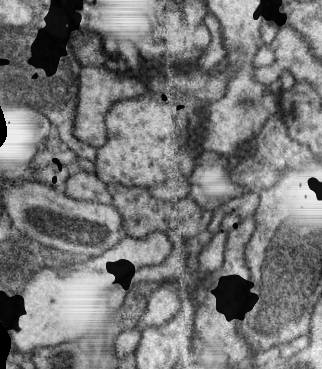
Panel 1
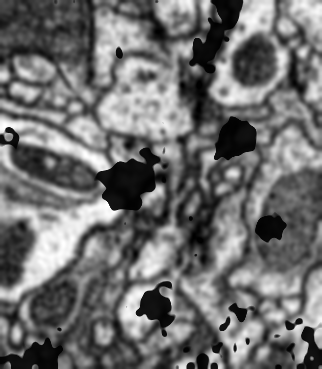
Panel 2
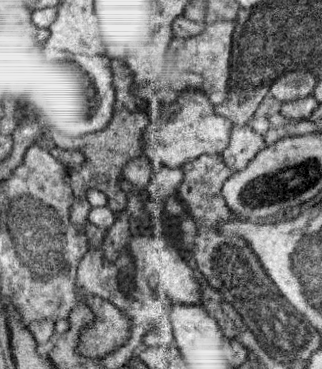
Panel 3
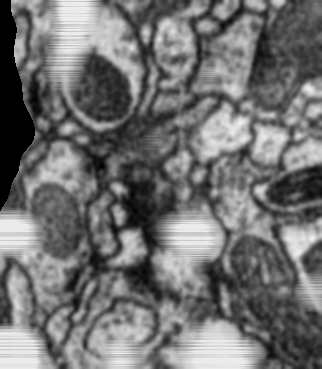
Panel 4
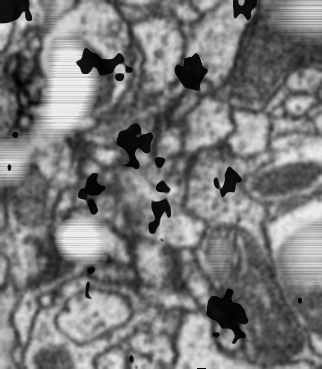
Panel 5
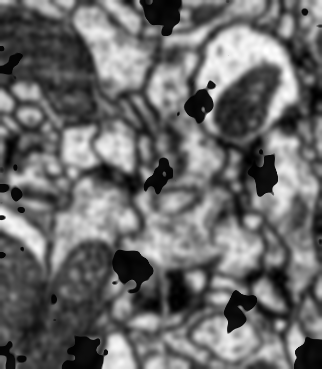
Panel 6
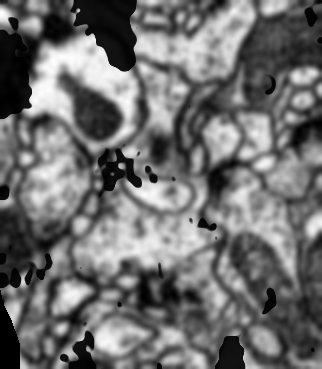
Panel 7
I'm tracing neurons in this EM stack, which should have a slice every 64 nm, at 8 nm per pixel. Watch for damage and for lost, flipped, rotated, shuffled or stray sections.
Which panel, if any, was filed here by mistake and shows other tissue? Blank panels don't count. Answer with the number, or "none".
none

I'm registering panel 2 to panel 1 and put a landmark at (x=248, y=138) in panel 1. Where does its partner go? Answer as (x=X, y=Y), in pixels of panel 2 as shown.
(x=252, y=98)

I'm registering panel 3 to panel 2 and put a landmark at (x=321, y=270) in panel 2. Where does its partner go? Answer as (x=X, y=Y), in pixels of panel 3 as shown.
(x=12, y=298)

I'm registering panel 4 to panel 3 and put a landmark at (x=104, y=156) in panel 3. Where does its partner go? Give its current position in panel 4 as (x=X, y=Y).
(x=130, y=151)

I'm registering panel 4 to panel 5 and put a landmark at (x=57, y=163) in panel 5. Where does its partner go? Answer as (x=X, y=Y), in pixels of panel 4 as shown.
(x=77, y=181)

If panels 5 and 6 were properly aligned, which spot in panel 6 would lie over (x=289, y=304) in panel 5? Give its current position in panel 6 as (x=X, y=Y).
(x=29, y=319)

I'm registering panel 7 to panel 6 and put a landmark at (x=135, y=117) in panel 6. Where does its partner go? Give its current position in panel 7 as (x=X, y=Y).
(x=200, y=111)

